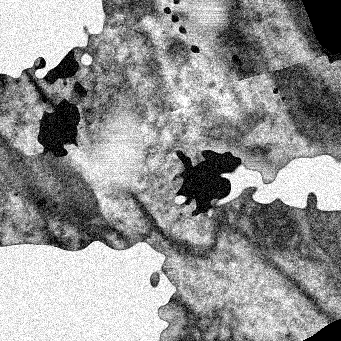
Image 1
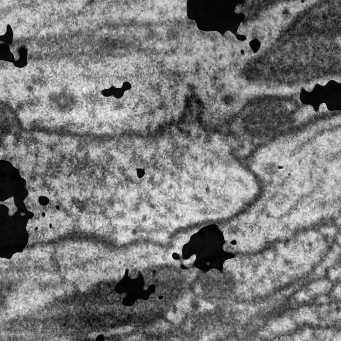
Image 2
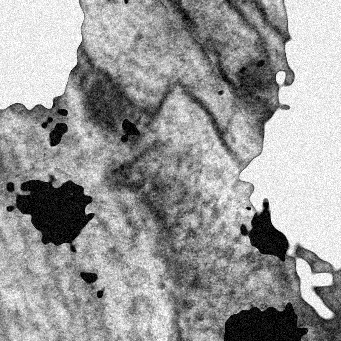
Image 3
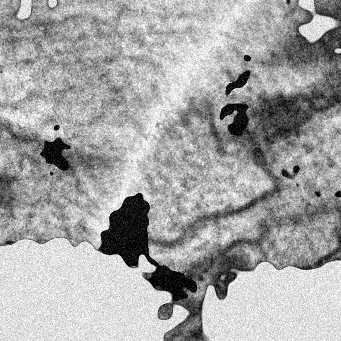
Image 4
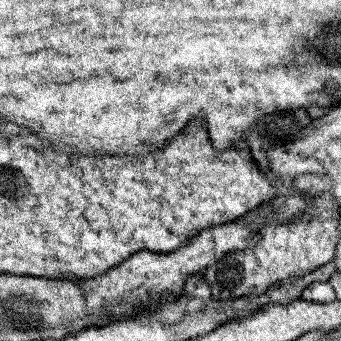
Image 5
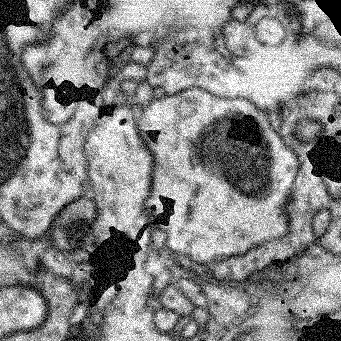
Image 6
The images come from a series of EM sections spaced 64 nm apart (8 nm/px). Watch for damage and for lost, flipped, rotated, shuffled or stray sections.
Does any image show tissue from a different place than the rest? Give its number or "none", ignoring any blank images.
6

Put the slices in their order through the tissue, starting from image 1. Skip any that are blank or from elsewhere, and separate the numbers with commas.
1, 2, 3, 4, 5

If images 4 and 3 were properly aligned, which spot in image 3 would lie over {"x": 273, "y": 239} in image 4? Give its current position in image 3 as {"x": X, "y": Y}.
{"x": 210, "y": 41}

